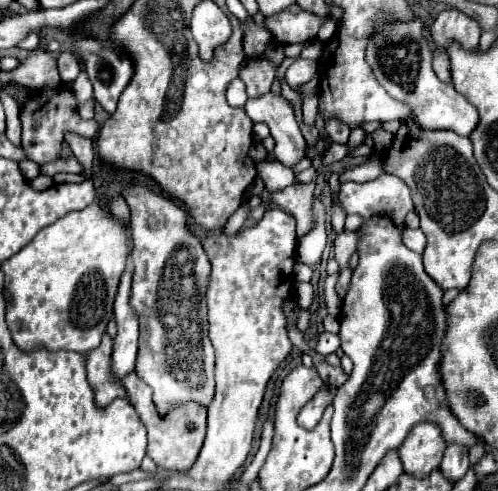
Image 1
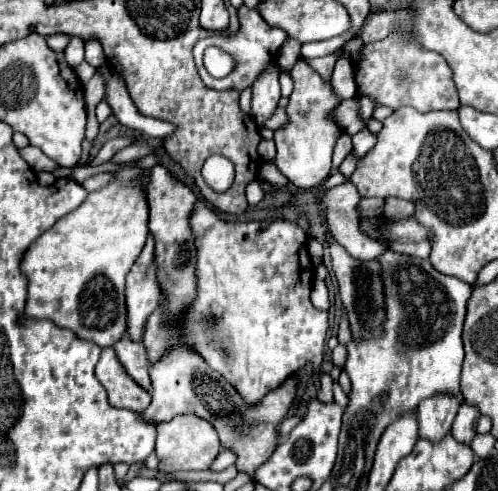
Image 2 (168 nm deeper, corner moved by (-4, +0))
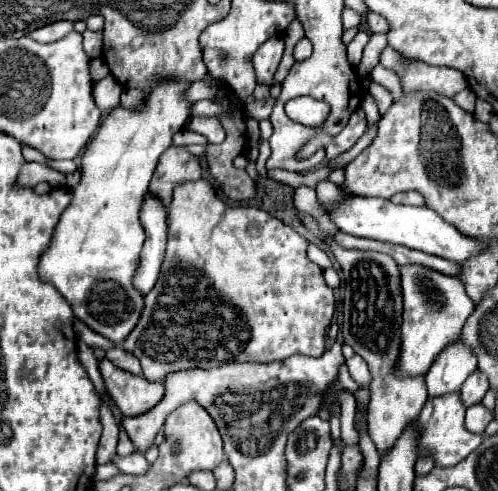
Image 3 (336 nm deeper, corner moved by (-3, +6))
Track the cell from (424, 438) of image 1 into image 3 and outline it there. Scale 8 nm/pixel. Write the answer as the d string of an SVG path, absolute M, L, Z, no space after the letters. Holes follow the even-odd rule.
M462 340L452 344L452 348L446 348L440 354L440 360L428 370L426 386L428 386L428 396L438 398L444 394L460 392L462 384L466 378L476 370L476 356L464 348Z

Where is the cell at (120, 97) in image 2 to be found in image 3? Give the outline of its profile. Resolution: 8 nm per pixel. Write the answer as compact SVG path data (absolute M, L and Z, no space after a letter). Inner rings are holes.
M190 118L190 120L186 120L184 130L198 132L212 144L224 140L224 130L216 118Z

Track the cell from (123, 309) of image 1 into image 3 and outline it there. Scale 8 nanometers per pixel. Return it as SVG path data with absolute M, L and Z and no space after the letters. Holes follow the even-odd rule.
M146 194L140 210L140 222L146 230L146 242L140 254L140 264L132 280L134 288L142 296L146 296L154 288L160 276L160 268L166 254L166 232L168 232L166 220L168 220L166 208L160 206L160 202L152 194Z

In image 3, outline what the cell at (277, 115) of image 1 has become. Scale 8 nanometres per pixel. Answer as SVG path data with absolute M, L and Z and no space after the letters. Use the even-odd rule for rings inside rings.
M270 38L264 42L252 56L252 66L256 70L256 82L272 86L274 84L274 74L280 64L284 52L284 42L282 38Z

